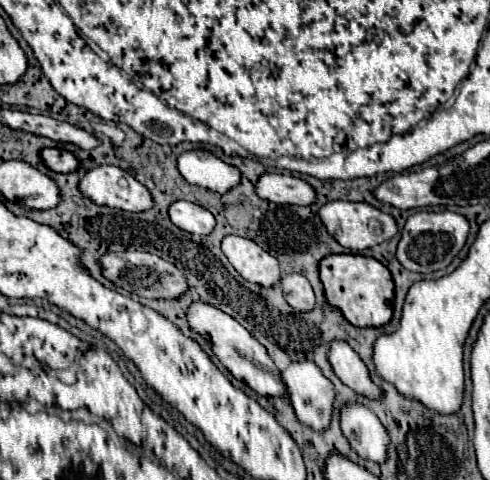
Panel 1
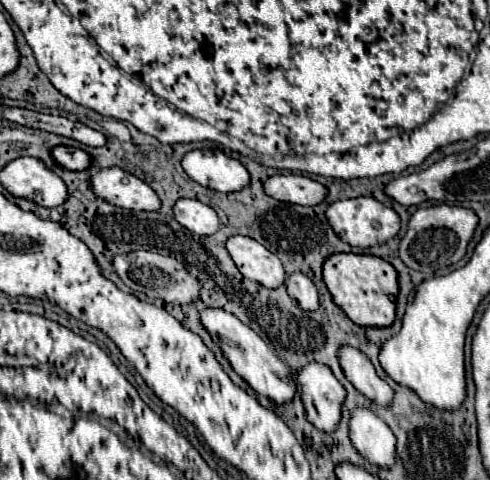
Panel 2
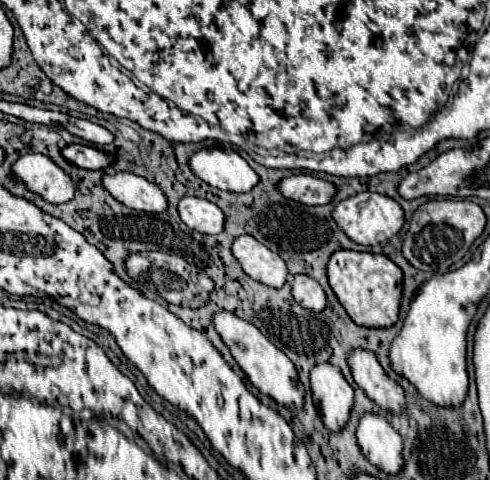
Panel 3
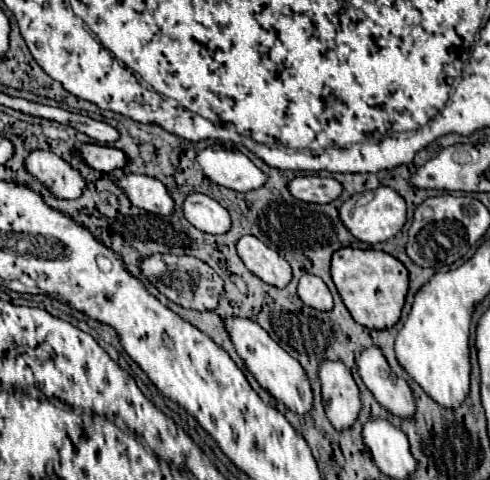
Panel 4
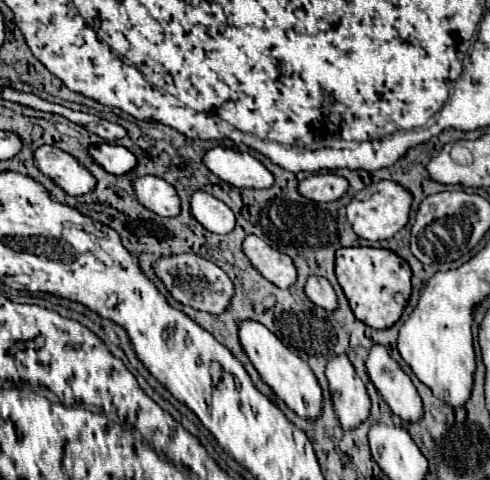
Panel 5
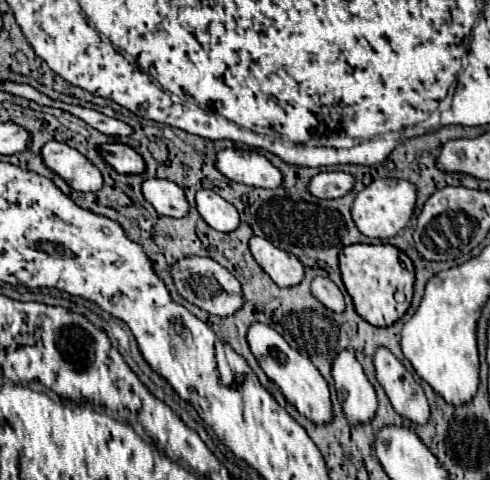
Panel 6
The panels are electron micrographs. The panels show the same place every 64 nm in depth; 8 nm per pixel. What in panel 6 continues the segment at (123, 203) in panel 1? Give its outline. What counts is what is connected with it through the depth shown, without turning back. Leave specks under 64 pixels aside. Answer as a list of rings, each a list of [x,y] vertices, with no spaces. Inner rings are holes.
[[[148,178],[142,184],[144,198],[160,212],[162,216],[172,216],[172,218],[182,218],[188,212],[188,202],[184,196],[184,190],[176,186],[170,180],[160,180],[160,178]]]

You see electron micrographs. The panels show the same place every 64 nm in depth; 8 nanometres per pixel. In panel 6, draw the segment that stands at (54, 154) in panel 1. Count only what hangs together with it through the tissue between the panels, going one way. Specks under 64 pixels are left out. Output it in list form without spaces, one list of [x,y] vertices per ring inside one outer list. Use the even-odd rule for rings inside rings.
[[[114,142],[104,144],[100,150],[100,156],[106,164],[110,164],[120,174],[142,174],[144,172],[144,160],[140,154],[136,154],[130,146]]]

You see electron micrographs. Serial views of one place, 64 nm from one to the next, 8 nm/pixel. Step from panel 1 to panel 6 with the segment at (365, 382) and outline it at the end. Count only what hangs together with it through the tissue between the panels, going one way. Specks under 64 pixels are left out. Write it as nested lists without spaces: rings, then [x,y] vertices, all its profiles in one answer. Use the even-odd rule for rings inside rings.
[[[378,348],[372,364],[376,380],[390,398],[392,408],[414,424],[426,424],[430,416],[426,396],[404,364],[388,348]]]

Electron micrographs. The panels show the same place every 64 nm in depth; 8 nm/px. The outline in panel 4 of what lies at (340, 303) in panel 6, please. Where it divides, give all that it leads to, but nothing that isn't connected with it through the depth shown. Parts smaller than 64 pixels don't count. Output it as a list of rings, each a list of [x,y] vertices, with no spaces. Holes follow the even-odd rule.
[[[304,274],[298,282],[298,298],[316,310],[330,310],[332,308],[332,294],[326,284],[312,274]]]

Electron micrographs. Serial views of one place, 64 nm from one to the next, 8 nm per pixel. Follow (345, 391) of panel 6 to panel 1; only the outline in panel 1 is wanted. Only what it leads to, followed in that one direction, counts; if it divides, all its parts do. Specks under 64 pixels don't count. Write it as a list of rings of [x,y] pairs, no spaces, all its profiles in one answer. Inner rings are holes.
[[[308,360],[290,362],[288,368],[280,370],[280,376],[286,386],[284,398],[296,418],[314,430],[326,430],[330,424],[334,390],[320,368]]]

